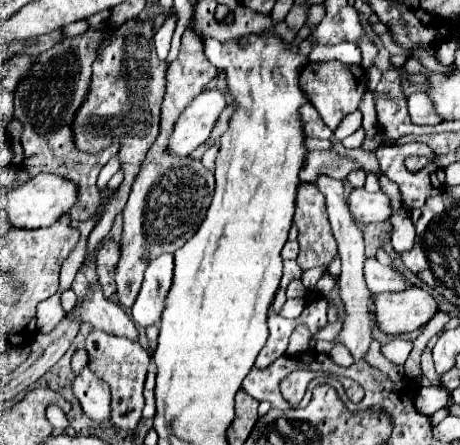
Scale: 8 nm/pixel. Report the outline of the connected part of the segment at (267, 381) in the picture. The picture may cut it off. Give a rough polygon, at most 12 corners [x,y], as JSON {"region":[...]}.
{"region":[[282,355],[266,370],[252,368],[242,390],[272,408],[290,409],[278,384],[292,371],[306,369],[307,361]]}

